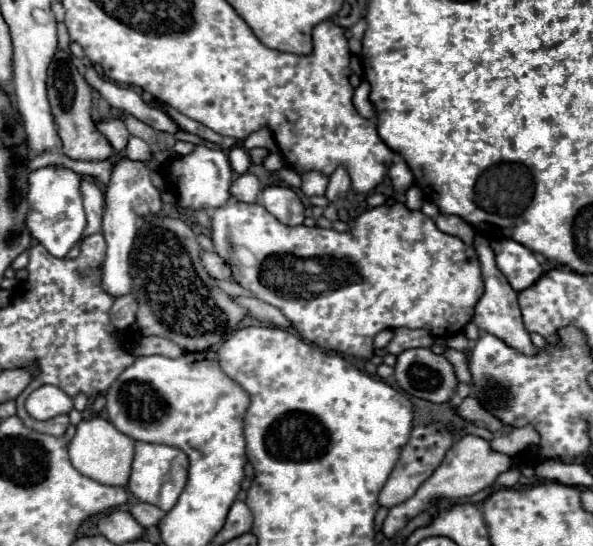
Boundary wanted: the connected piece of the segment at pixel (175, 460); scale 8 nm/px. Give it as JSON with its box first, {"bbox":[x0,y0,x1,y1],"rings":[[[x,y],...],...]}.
{"bbox":[128,442,188,512],"rings":[[[136,442],[136,456],[132,462],[132,474],[130,474],[130,482],[128,482],[128,490],[140,500],[140,502],[148,502],[154,504],[158,508],[162,508],[164,512],[168,512],[184,484],[188,478],[188,456],[174,446],[166,446],[166,444],[146,444],[146,442]]]}

